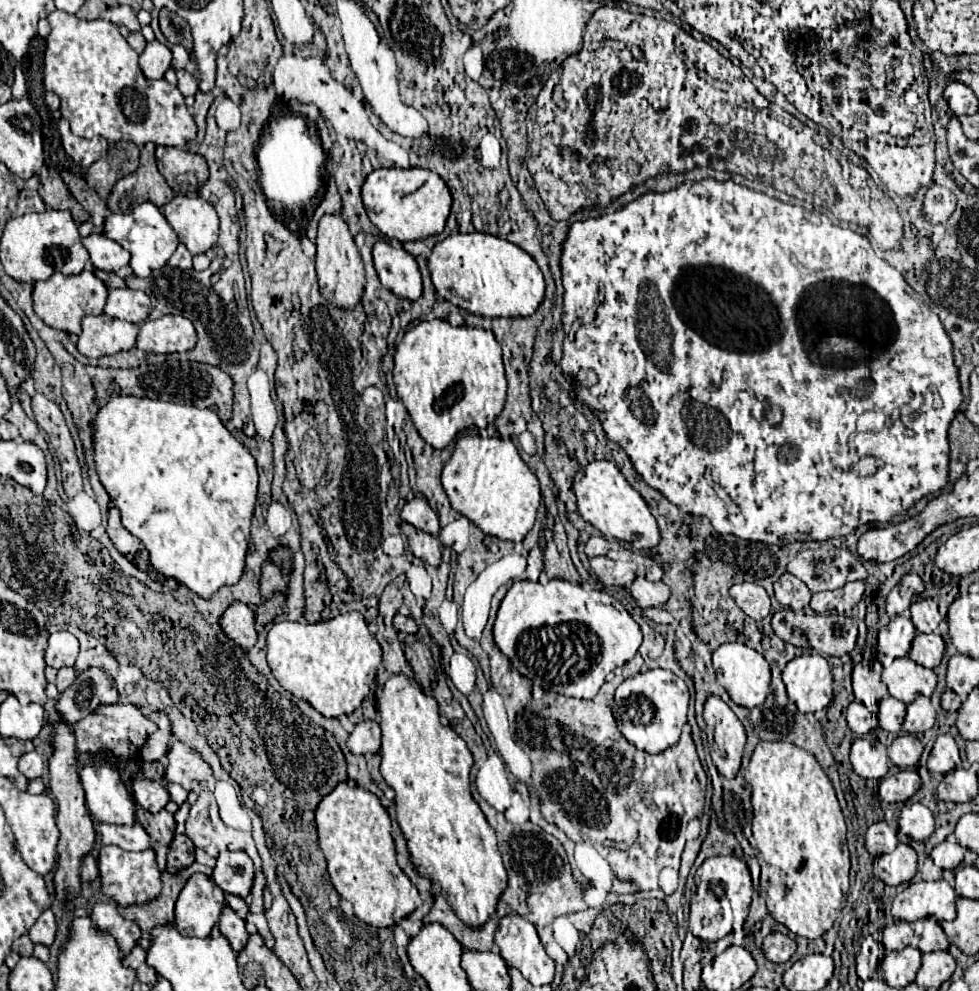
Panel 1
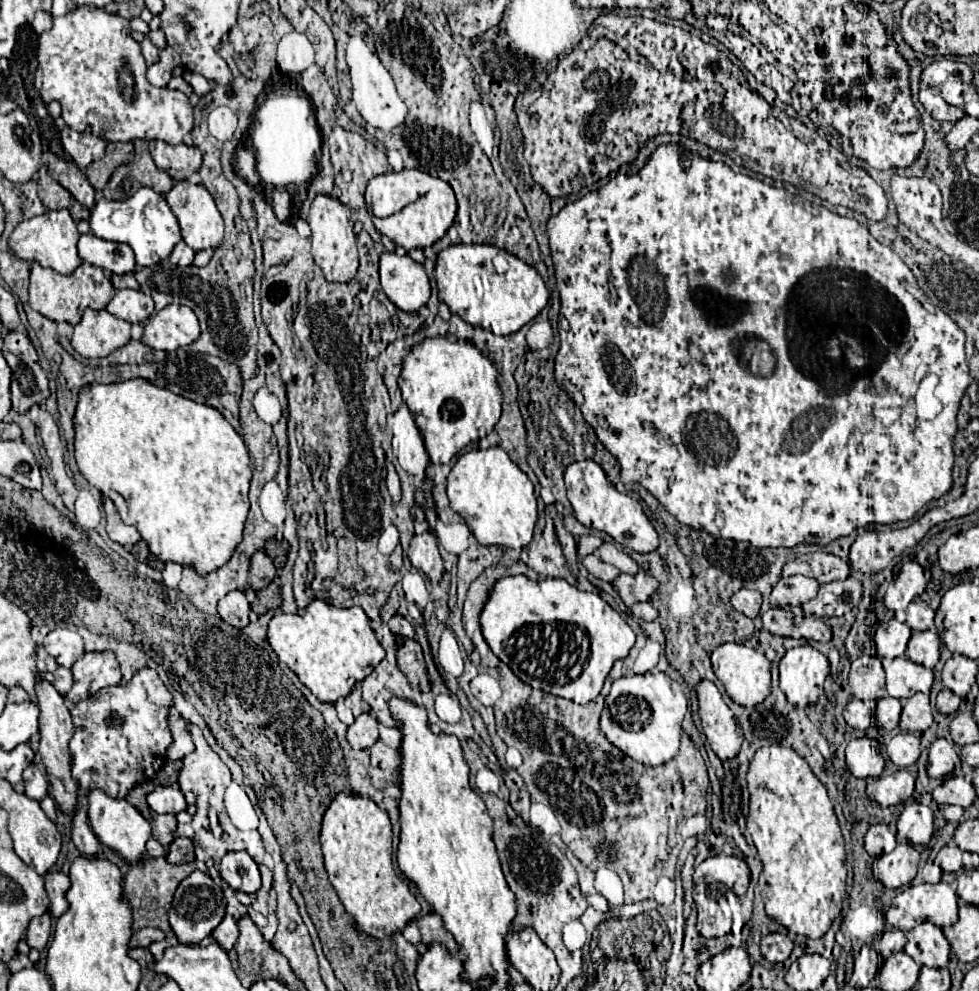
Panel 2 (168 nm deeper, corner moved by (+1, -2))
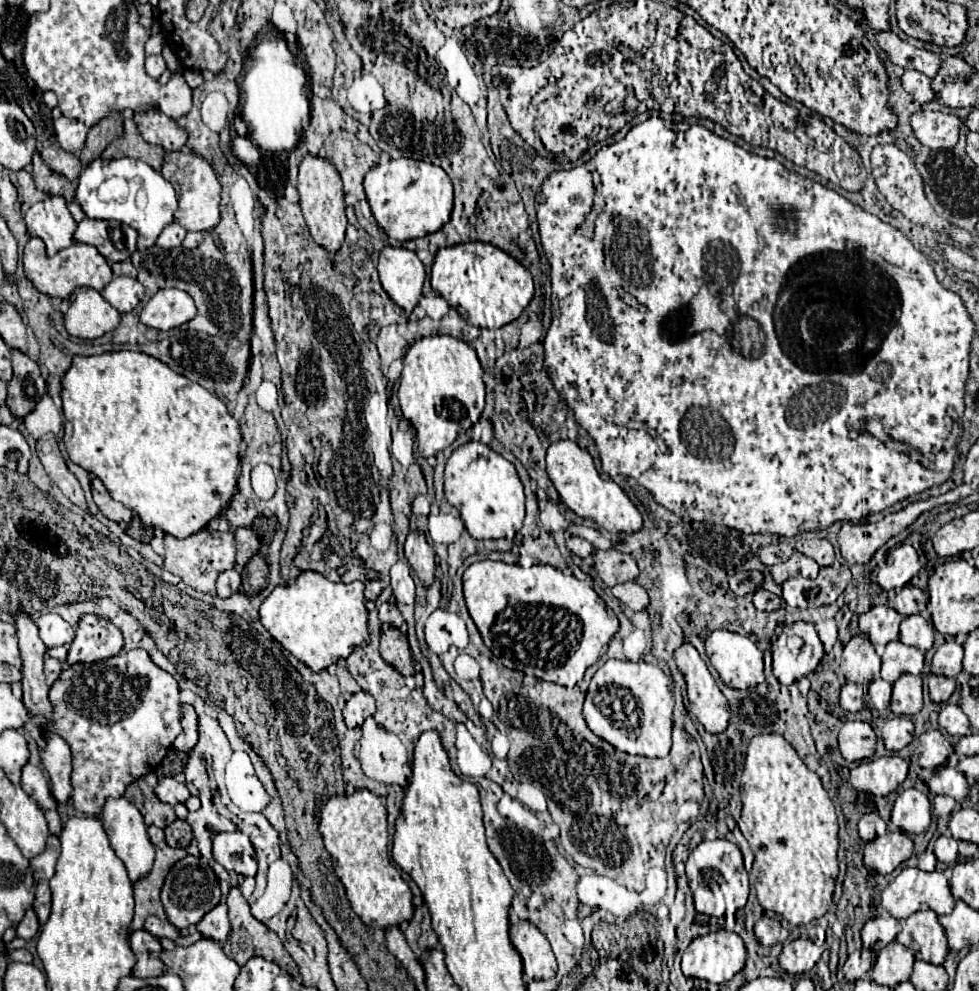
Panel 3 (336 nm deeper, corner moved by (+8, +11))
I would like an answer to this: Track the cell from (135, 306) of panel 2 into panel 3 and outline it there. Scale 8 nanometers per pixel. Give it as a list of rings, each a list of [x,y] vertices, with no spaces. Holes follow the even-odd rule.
[[[115,277],[103,291],[101,295],[119,311],[119,313],[129,313],[139,305],[139,301],[145,295],[145,287],[131,277]]]

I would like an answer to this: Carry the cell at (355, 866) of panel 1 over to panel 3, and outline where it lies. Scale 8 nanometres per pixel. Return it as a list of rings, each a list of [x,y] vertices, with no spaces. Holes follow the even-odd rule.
[[[367,789],[355,791],[353,795],[331,797],[321,809],[319,831],[323,835],[325,849],[333,857],[335,873],[347,889],[347,899],[365,925],[387,929],[413,917],[411,889],[389,861],[385,797]]]

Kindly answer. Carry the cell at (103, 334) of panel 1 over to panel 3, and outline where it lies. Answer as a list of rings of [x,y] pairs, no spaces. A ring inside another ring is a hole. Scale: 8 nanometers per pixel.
[[[77,289],[71,307],[65,313],[65,327],[69,335],[79,339],[95,339],[113,331],[121,321],[117,309],[103,301],[103,295],[95,289]]]

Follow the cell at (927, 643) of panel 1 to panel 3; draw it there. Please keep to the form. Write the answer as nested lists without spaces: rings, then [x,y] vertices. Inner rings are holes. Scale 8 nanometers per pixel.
[[[909,615],[901,621],[901,643],[913,645],[919,651],[929,651],[933,647],[933,625],[927,623],[921,615]]]

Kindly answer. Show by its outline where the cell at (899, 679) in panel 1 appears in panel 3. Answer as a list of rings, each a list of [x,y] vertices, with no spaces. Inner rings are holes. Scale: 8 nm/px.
[[[891,641],[891,645],[885,647],[881,659],[881,677],[889,683],[895,683],[903,673],[921,675],[923,669],[923,653],[915,647],[903,645],[901,641]]]

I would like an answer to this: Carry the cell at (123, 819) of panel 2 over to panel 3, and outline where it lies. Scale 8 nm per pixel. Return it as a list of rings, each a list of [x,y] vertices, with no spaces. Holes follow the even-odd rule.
[[[119,797],[119,799],[107,799],[107,803],[103,807],[103,813],[101,813],[101,821],[103,821],[105,833],[111,841],[111,849],[115,849],[115,855],[127,867],[129,879],[133,883],[139,881],[139,877],[143,877],[143,873],[151,871],[151,865],[155,861],[155,847],[147,837],[147,827],[143,823],[143,815],[125,797]]]

